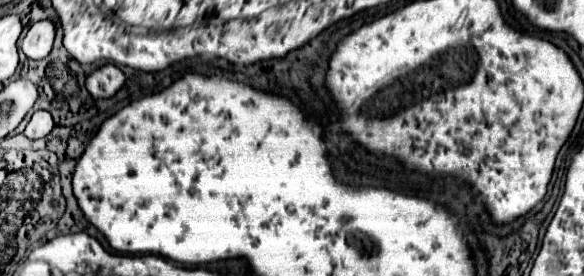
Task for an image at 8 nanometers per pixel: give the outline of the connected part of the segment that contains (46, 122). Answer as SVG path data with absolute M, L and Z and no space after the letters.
M36 110L30 118L30 122L26 124L24 128L24 136L26 138L32 138L32 140L38 140L38 138L44 138L48 136L48 132L54 128L54 122L52 122L52 116L50 112L46 110Z

